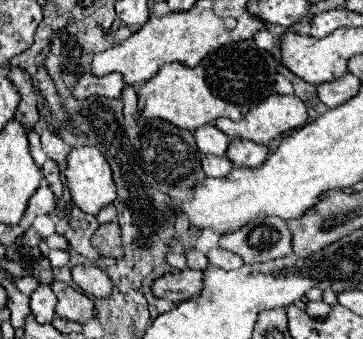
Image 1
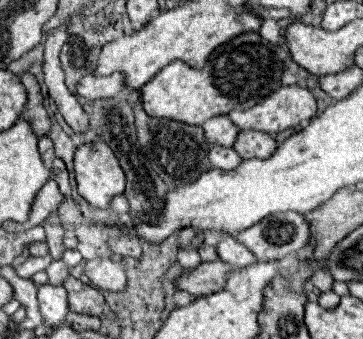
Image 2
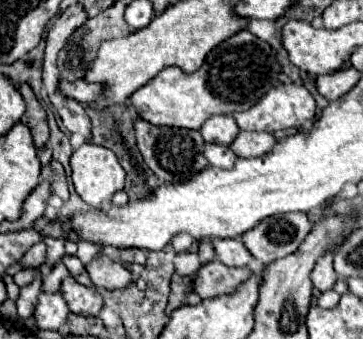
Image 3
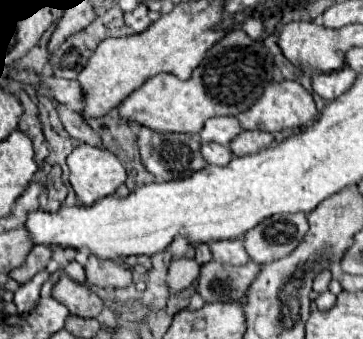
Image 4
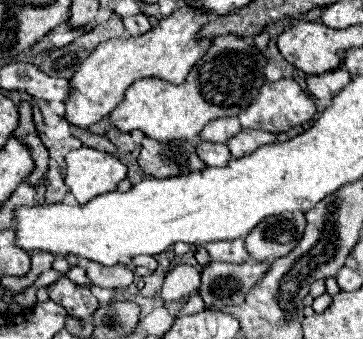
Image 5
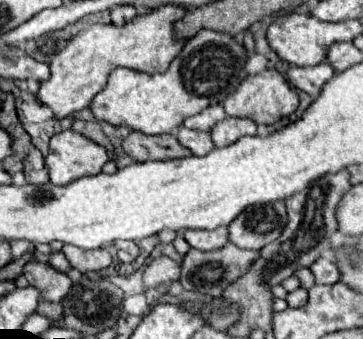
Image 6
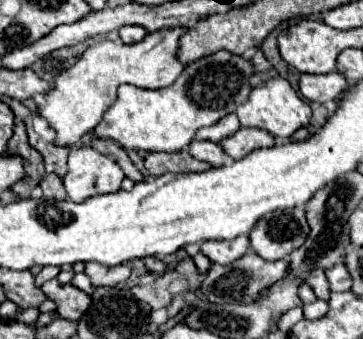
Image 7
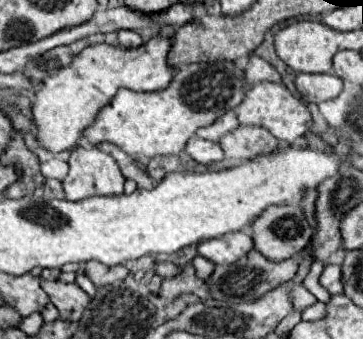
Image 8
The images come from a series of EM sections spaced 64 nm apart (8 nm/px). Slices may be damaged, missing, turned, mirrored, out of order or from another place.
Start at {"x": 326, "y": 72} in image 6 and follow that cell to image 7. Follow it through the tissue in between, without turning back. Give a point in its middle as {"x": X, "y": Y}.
{"x": 321, "y": 89}

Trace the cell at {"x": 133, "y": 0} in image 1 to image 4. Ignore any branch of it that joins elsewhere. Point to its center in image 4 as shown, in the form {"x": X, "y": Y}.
{"x": 138, "y": 21}

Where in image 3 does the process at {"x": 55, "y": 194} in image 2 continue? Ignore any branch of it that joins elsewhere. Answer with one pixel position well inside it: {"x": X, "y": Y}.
{"x": 36, "y": 205}

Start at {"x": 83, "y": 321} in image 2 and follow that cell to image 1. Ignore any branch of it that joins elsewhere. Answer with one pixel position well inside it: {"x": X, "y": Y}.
{"x": 66, "y": 327}

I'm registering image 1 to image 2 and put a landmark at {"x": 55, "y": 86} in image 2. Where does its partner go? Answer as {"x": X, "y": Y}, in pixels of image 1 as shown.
{"x": 44, "y": 92}

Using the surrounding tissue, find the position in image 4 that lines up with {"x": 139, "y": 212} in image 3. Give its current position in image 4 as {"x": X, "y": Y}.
{"x": 139, "y": 212}

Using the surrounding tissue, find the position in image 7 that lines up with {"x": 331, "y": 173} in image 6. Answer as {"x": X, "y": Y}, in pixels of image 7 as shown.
{"x": 348, "y": 180}

